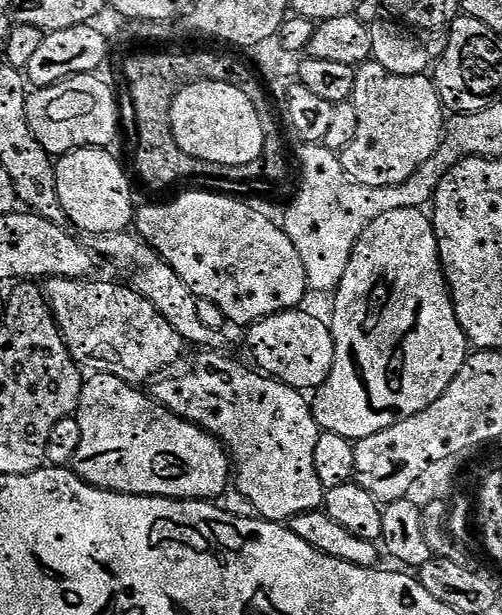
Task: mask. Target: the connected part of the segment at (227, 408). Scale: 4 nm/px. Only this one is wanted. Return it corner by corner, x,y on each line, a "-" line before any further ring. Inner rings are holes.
394,209
394,213
372,222
356,243
346,277
334,293
336,308
330,326
336,360
330,377
315,392
312,407
301,392
228,355
212,355
216,353
204,353
193,371
177,379
161,378
155,384
156,399
161,404
143,395
139,386
96,373
85,382
80,394
80,444
71,463
76,474
92,487
123,495
216,501
232,475
223,445
212,436
217,435
228,446
236,462
236,483
259,518
287,524
296,515
321,510
326,492
315,471
315,449
322,432
351,441
382,433
382,429
390,429
434,405
468,362
470,344
452,304
448,279
440,263
436,229
424,214
421,209

